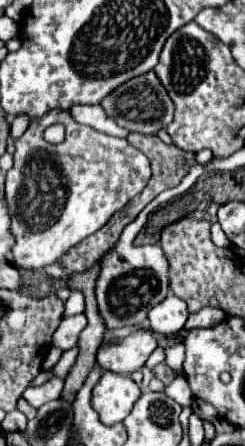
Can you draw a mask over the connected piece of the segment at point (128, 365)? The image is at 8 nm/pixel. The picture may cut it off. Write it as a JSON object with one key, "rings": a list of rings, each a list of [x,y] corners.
{"rings":[[[143,328],[137,334],[129,334],[127,338],[113,338],[103,342],[97,352],[97,364],[103,370],[111,370],[115,374],[131,374],[145,364],[157,346],[159,344],[153,332]]]}

